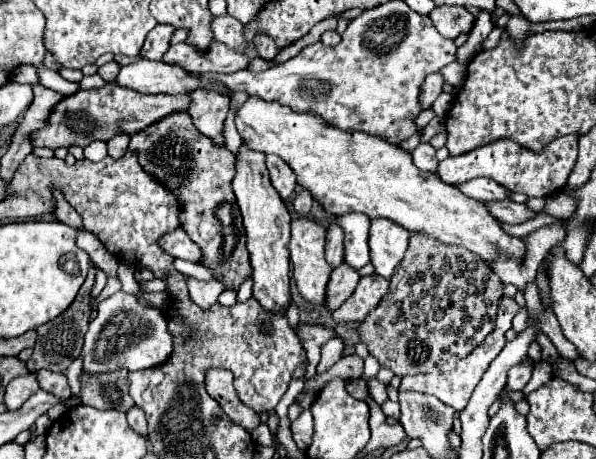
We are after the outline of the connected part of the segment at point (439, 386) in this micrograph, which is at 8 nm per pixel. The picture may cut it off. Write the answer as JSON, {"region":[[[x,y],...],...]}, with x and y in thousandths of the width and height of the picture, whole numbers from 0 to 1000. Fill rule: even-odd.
{"region":[[[842,643],[839,656],[836,656],[836,686],[832,686],[832,699],[829,699],[829,721],[822,725],[822,734],[815,734],[789,773],[782,773],[779,782],[768,786],[765,804],[762,808],[752,808],[752,813],[705,813],[705,817],[681,817],[674,821],[674,834],[671,834],[671,847],[685,847],[685,852],[705,852],[705,856],[718,856],[718,861],[728,861],[735,865],[745,882],[755,882],[758,891],[765,895],[775,895],[795,852],[795,843],[802,839],[802,830],[809,826],[812,808],[819,804],[822,786],[842,765],[846,756],[846,721],[852,721],[859,708],[859,691],[866,682],[866,656]]]}

